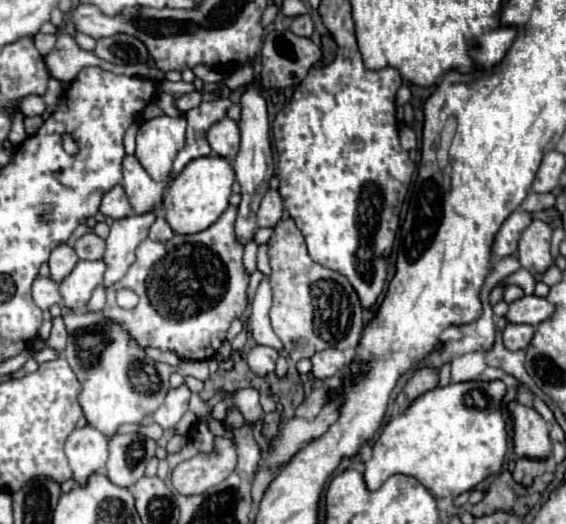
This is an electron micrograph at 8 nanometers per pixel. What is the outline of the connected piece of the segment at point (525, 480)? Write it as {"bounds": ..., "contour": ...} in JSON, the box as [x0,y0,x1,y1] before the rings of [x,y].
{"bounds":[512,457,546,485],"contour":[[[520,457],[516,459],[516,467],[512,471],[514,479],[522,485],[530,485],[534,477],[542,475],[546,471],[546,461],[544,459],[530,459],[530,457]]]}

